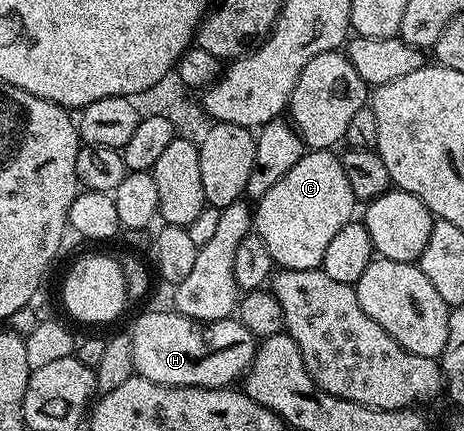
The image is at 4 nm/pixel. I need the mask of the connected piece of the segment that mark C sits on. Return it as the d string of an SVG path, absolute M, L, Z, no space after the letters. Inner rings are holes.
M329 149L308 151L263 197L257 198L252 225L264 239L268 255L282 269L320 269L324 251L336 231L355 216L356 202L352 187L344 176L341 156ZM258 205L258 209L257 209Z

